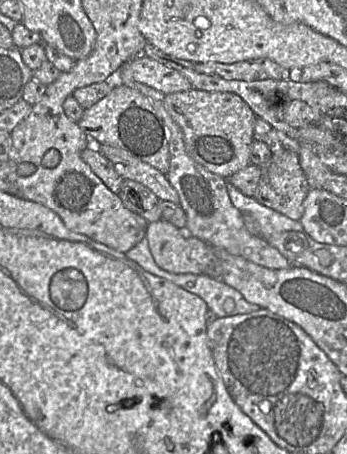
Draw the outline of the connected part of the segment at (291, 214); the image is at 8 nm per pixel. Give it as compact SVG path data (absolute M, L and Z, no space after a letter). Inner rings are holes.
M287 149L275 152L266 165L259 167L262 167L262 175L255 199L291 219L299 220L304 213L304 201L311 189L307 176L300 165L299 153Z

